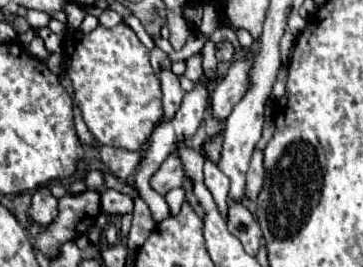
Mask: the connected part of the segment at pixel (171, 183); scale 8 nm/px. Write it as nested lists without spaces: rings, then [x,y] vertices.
[[[171,154],[161,166],[159,170],[153,174],[153,178],[149,180],[149,184],[153,186],[153,190],[157,190],[157,194],[165,196],[169,190],[179,188],[181,182],[185,178],[185,170],[181,166],[181,160],[177,154]]]

